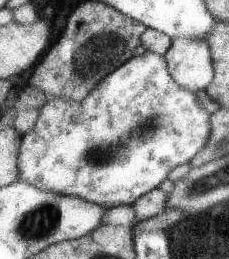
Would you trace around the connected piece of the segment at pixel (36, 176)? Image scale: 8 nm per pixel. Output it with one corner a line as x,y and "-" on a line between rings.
146,51
141,56
133,57
123,67
103,78
97,84
97,88
85,100
69,100
67,102
63,98
55,98
55,100
49,101
47,106
40,110
37,123
32,130
23,136
19,160
19,166
21,166
19,181
31,182
31,184
40,186
43,190
50,190
51,192
57,192
57,194
81,196
81,198
86,198
109,209
120,206
134,206
139,198
143,198
145,194
153,192
165,180
170,179
170,174
173,170
184,164
191,163
193,158
209,144
211,134
213,134
211,118
213,118
213,115
201,104
199,93
193,92
193,90
189,90
189,88
185,88
185,86
181,86
180,82
177,82
177,79
172,75
172,70
169,68
169,61
166,55

